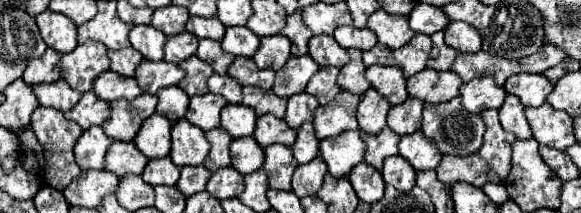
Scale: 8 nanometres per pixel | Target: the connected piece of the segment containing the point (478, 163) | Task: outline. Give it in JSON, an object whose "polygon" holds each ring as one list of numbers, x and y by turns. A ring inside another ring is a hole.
{"polygon":[[487,109,481,113,481,119,485,123,485,137,483,137,483,145,477,153,459,157,459,155,443,155,439,167,437,167,437,177,439,181,443,181,445,185,451,185,455,181,467,181,475,187,483,187,485,183,493,181,493,183,503,183,503,179,507,177,509,169,511,169,511,143,515,141,515,135,507,133,497,117,495,109]]}

